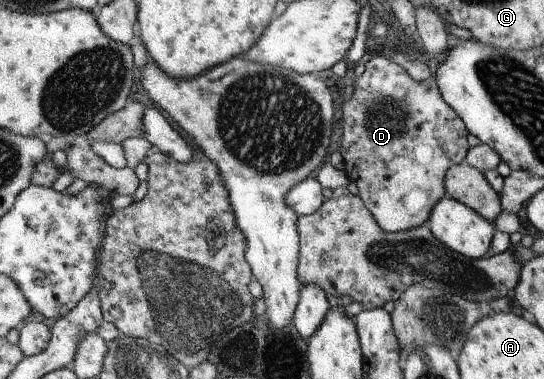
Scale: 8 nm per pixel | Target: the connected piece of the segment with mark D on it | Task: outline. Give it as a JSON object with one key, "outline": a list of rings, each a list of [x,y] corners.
{"outline":[[[383,54],[374,56],[374,58],[365,63],[365,70],[362,75],[353,80],[353,91],[349,99],[343,104],[343,118],[341,121],[343,122],[342,140],[340,140],[342,145],[339,148],[339,152],[345,164],[342,171],[359,188],[360,197],[365,201],[365,207],[370,209],[374,218],[377,219],[377,223],[387,233],[404,232],[420,227],[428,220],[430,212],[433,212],[436,204],[446,196],[445,176],[448,175],[449,168],[464,162],[468,154],[468,148],[470,148],[465,121],[461,119],[461,116],[458,116],[457,112],[454,112],[453,107],[441,95],[440,85],[437,83],[436,76],[432,74],[427,79],[418,81],[392,59],[386,58]]]}

